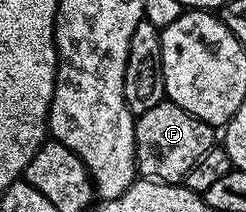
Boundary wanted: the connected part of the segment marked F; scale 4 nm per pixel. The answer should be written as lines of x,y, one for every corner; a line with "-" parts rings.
163,101
155,109
147,109
135,119
135,157
137,173
143,179
155,179
159,183
180,184
186,173
215,145
214,128
199,121
187,109

